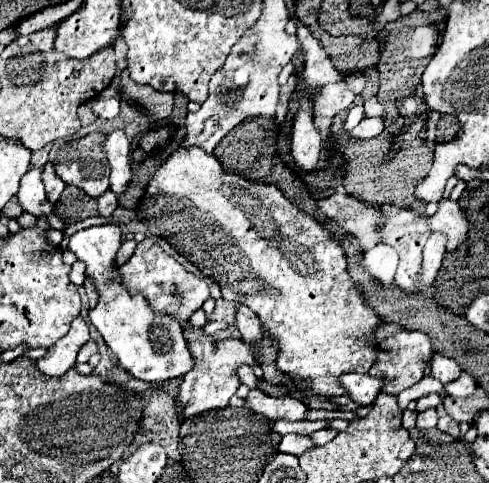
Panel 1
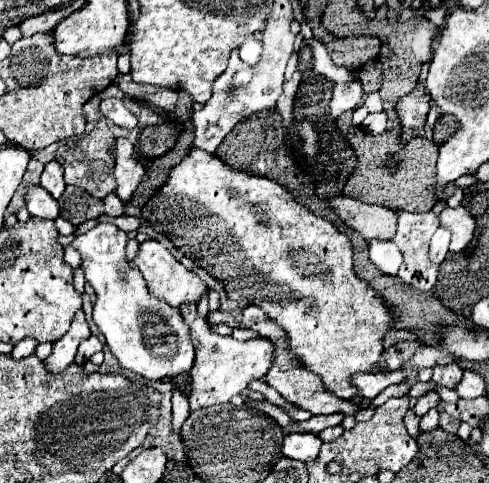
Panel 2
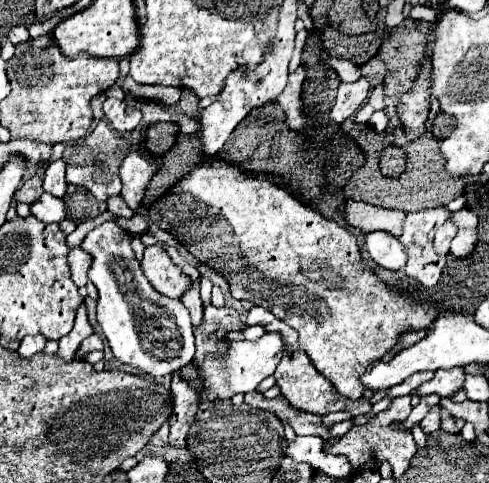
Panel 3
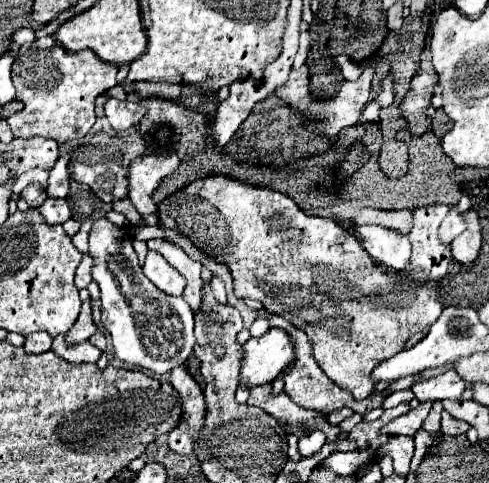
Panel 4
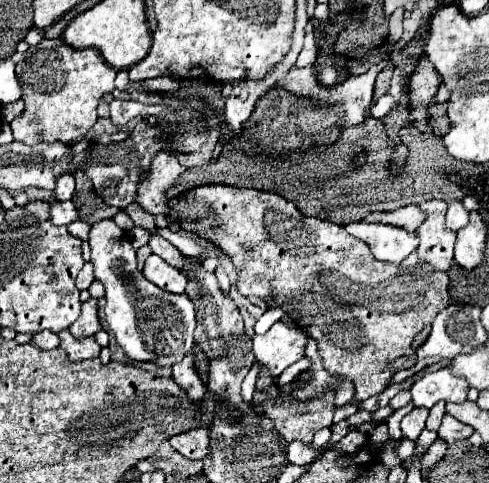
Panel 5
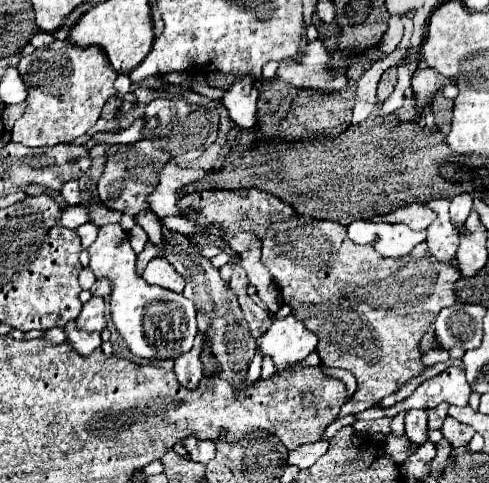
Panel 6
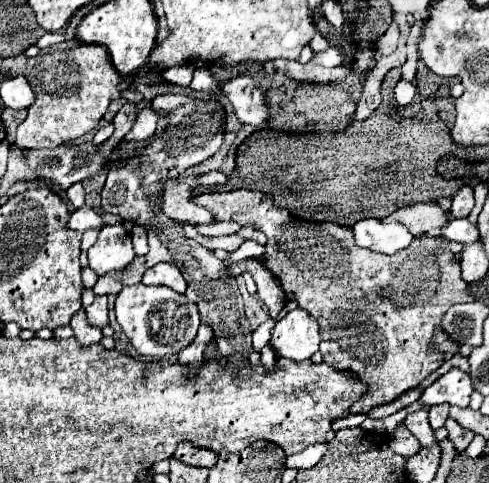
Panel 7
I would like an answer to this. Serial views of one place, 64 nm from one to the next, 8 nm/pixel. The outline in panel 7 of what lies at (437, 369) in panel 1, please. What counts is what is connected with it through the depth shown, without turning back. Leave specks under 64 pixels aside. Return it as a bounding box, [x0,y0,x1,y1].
[418,368,472,408]

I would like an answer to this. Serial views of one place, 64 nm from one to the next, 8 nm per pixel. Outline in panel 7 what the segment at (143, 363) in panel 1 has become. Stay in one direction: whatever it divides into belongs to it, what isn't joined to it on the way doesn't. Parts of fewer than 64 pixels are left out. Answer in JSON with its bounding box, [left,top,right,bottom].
[88,224,200,356]

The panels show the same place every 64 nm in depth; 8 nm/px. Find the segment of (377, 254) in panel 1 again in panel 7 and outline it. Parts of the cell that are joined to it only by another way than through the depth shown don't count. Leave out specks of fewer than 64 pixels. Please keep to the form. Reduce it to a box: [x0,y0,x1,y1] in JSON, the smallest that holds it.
[354,218,414,254]

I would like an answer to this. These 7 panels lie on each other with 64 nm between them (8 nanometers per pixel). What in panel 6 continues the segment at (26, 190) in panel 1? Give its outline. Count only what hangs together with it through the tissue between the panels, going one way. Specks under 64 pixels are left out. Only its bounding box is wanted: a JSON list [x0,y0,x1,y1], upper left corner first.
[60,206,90,228]

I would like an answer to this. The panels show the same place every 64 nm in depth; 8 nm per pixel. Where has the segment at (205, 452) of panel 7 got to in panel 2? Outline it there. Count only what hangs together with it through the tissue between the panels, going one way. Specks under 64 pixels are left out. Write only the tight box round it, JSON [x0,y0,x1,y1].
[172,390,190,434]

